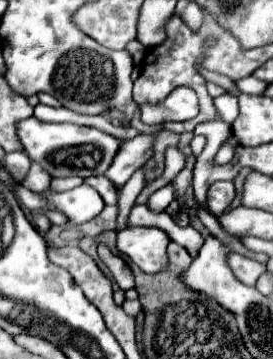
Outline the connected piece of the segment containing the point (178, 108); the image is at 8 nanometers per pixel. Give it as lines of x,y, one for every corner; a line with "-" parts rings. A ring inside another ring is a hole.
173,89
161,105
141,105
141,121
157,125
161,121
187,121
197,115
197,97
193,89

